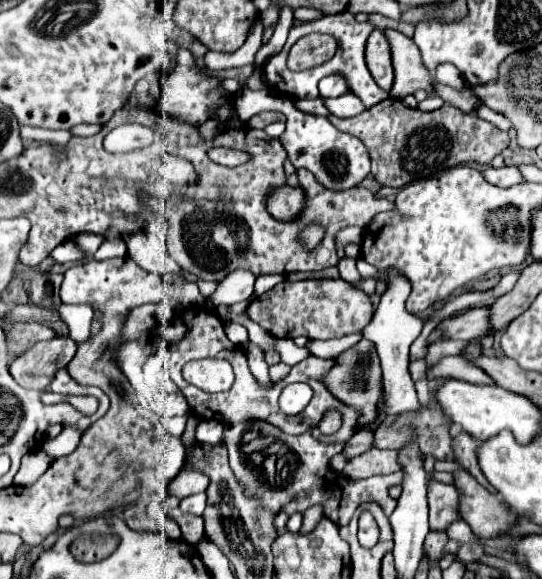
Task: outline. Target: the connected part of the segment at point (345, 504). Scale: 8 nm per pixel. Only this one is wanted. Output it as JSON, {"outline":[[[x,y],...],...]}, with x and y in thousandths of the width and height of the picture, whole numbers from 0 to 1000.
{"outline":[[[480,727],[417,734],[413,755],[424,786],[424,807],[432,810],[435,824],[450,834],[454,851],[476,858],[483,872],[506,886],[528,883],[531,889],[539,889],[550,883],[565,883],[583,869],[594,869],[598,889],[609,900],[638,907],[649,896],[653,879],[668,865],[701,869],[712,889],[720,889],[731,876],[731,865],[716,855],[716,845],[723,838],[742,834],[742,813],[646,831],[605,807],[609,789],[627,782],[635,775],[635,765],[590,765],[568,748],[550,755],[528,751],[509,737]]]}

